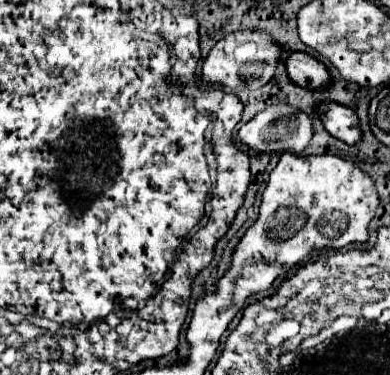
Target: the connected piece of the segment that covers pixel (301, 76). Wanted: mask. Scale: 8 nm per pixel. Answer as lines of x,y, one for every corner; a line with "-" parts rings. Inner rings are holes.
291,51
285,59
285,69
289,79
301,87
321,89
331,83
331,77
327,75
325,65
317,61
313,55
303,51

